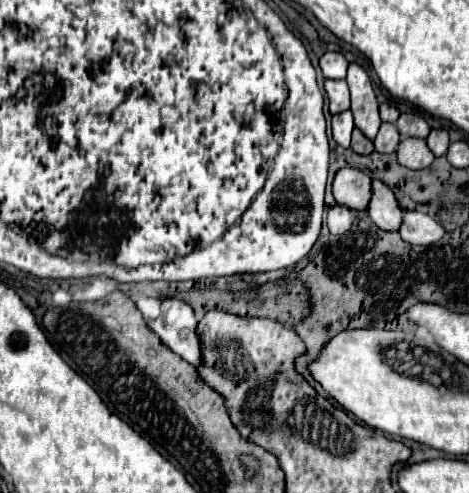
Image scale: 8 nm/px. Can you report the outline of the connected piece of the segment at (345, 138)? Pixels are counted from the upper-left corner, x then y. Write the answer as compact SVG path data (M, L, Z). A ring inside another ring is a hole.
M350 110L332 116L332 138L336 140L338 146L350 148L352 130L354 130L354 120L352 120L352 112Z

